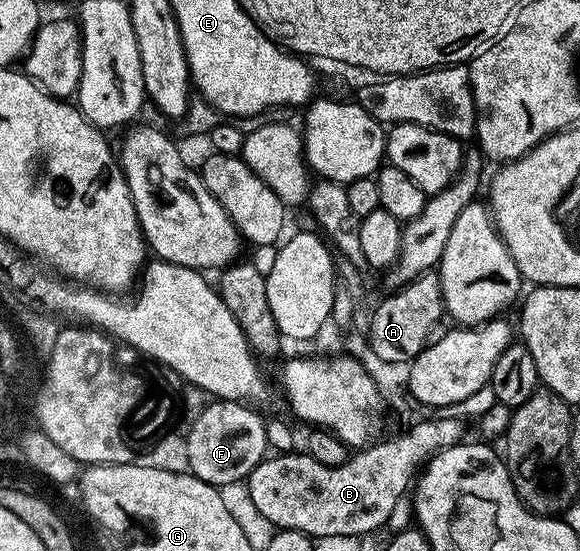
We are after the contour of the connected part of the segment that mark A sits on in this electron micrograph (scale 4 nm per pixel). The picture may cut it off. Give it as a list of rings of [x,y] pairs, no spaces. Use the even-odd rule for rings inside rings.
[[[431,270],[426,275],[420,275],[412,283],[407,283],[396,288],[394,295],[389,295],[373,311],[369,319],[369,331],[367,338],[371,349],[376,356],[386,361],[405,361],[412,363],[417,354],[427,345],[427,333],[435,324],[442,322],[445,302],[443,301],[443,289],[441,288],[441,276],[436,270]]]

